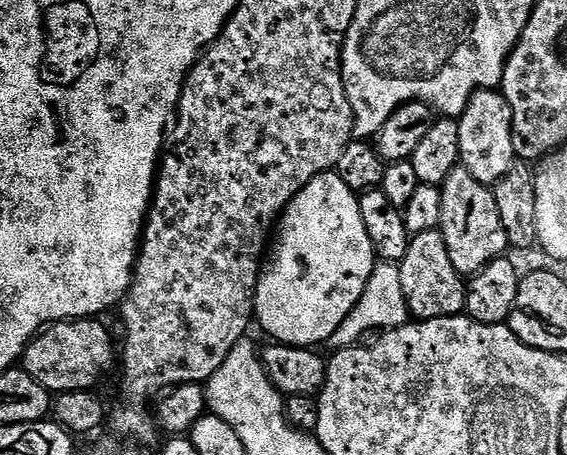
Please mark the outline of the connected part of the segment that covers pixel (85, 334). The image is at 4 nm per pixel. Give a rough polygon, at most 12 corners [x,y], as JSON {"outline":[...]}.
{"outline":[[97,318],[50,324],[20,367],[50,394],[96,389],[113,368]]}

